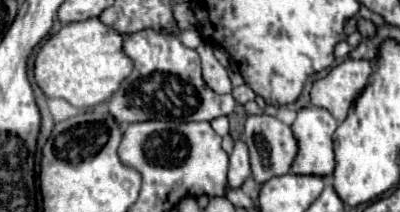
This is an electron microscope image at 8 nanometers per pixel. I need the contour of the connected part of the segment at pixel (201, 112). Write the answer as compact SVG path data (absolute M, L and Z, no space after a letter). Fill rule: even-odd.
M144 29L124 37L124 55L132 59L132 73L120 83L120 89L108 99L108 111L116 121L212 121L220 115L230 115L234 109L232 95L220 95L206 87L200 73L200 55L196 49L188 49L178 35L168 31Z

